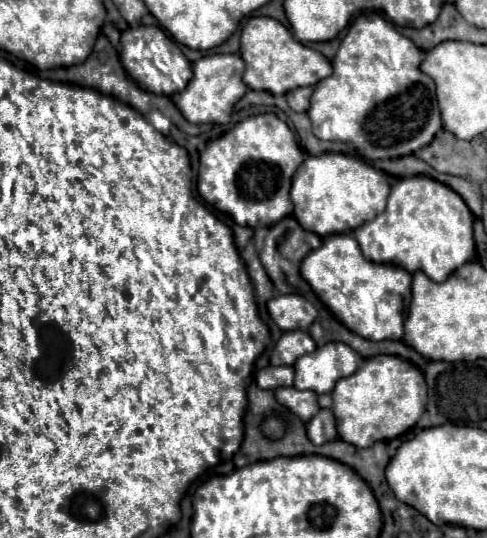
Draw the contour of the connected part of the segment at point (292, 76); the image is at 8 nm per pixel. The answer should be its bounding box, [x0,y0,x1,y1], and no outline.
[241,17,333,95]

